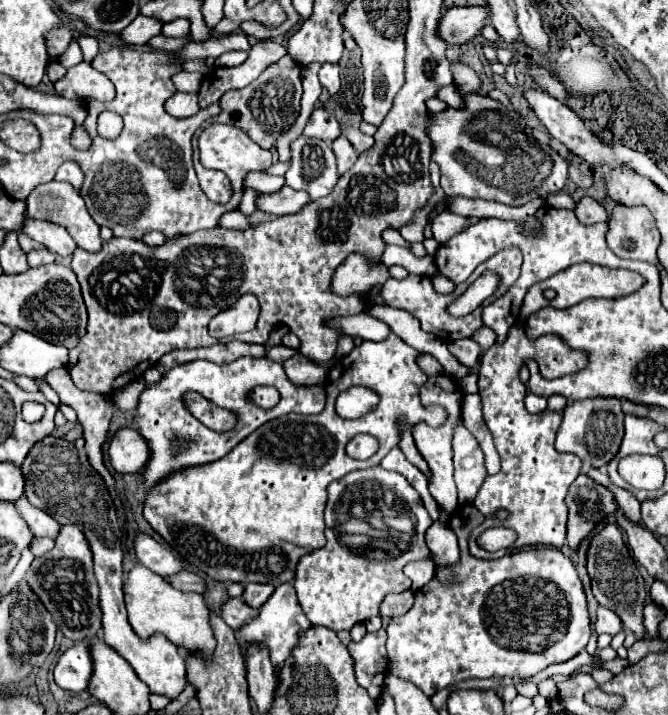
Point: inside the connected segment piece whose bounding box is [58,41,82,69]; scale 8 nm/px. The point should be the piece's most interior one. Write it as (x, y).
(74, 54)

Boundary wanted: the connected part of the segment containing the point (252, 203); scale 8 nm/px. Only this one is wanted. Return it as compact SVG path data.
M248 189L248 191L244 191L244 197L242 197L242 203L240 203L238 209L240 209L244 215L252 215L252 213L256 213L256 211L258 211L256 199L258 199L260 195L262 195L262 193L256 191L256 189Z

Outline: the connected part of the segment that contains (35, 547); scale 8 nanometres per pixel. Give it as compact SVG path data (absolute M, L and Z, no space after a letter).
M34 537L34 541L32 541L32 553L34 553L36 557L42 557L42 555L48 553L52 547L54 547L54 541L52 541L52 539L38 539L38 537Z

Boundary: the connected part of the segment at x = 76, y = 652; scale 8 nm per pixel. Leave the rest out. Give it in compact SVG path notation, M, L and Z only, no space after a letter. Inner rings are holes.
M86 641L74 643L60 659L54 669L54 681L58 687L68 691L84 691L88 689L88 681L92 677L94 663L90 655L90 645Z

